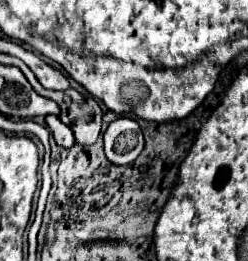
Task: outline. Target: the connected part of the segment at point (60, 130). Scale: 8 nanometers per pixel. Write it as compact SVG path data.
M47 115L45 121L47 121L47 127L51 129L57 145L61 145L61 147L73 147L75 145L75 137L73 137L71 127L67 127L57 115Z

